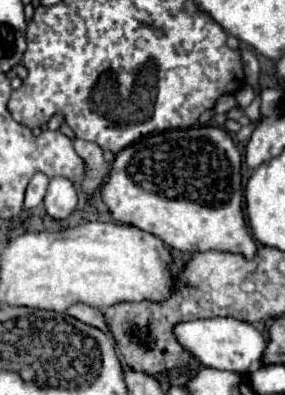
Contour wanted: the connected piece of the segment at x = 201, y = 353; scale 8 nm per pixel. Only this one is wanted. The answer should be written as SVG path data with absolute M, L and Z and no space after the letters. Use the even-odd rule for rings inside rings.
M214 317L214 319L192 319L174 325L174 337L186 351L190 351L204 367L228 369L238 373L254 373L260 367L260 357L266 347L262 333L258 333L250 323L242 323L234 317Z

